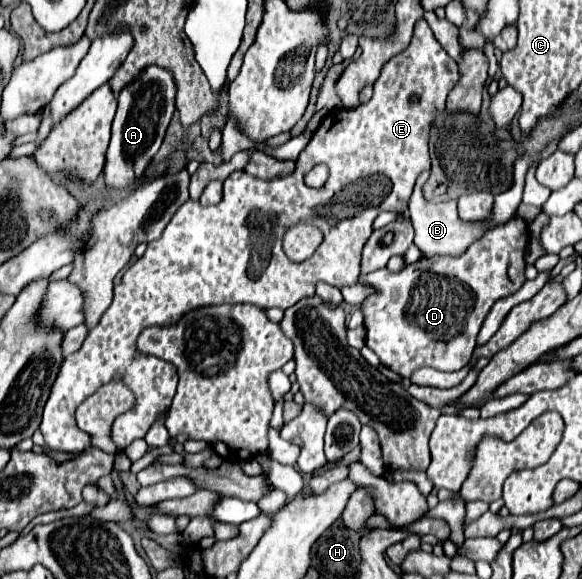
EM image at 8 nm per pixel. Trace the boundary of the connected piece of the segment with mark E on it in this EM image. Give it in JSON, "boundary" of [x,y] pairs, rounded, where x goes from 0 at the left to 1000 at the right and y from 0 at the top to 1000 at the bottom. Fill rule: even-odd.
{"boundary":[[[720,33],[720,40],[713,40],[703,81],[658,112],[655,130],[644,140],[641,168],[610,188],[586,185],[565,192],[552,209],[552,223],[538,230],[527,254],[514,264],[510,288],[493,309],[452,313],[424,302],[421,295],[400,295],[383,316],[383,344],[373,354],[345,358],[342,347],[328,344],[314,351],[304,361],[304,368],[294,375],[277,413],[259,416],[253,423],[249,440],[239,444],[232,454],[225,454],[215,475],[208,478],[208,489],[198,492],[194,523],[177,541],[170,561],[153,572],[139,603],[129,606],[125,613],[115,613],[112,623],[105,627],[101,648],[77,696],[74,727],[67,737],[77,755],[77,769],[108,782],[146,779],[149,772],[156,772],[156,751],[139,744],[129,731],[129,706],[174,665],[191,658],[215,661],[215,668],[222,668],[225,679],[232,682],[232,699],[211,717],[204,717],[191,734],[191,758],[204,775],[222,772],[225,762],[235,755],[249,755],[270,717],[290,706],[304,668],[304,637],[280,620],[266,613],[246,613],[235,603],[235,582],[249,565],[259,561],[294,565],[321,537],[352,527],[431,523],[452,534],[462,530],[493,534],[507,527],[514,516],[534,513],[541,506],[545,485],[558,485],[582,499],[613,489],[620,427],[641,399],[644,375],[658,364],[696,368],[716,306],[727,295],[741,292],[737,230],[751,202],[765,192],[765,171],[785,140],[789,140],[789,109],[775,102],[754,74],[747,74],[747,60],[741,60],[741,47],[734,47],[734,36]],[[710,161],[720,164],[720,178],[703,174]],[[545,282],[558,282],[565,288],[565,309],[555,323],[534,326],[524,320],[524,302]],[[507,385],[531,385],[555,399],[555,416],[545,427],[545,434],[517,454],[500,451],[486,434],[486,406]]]}

